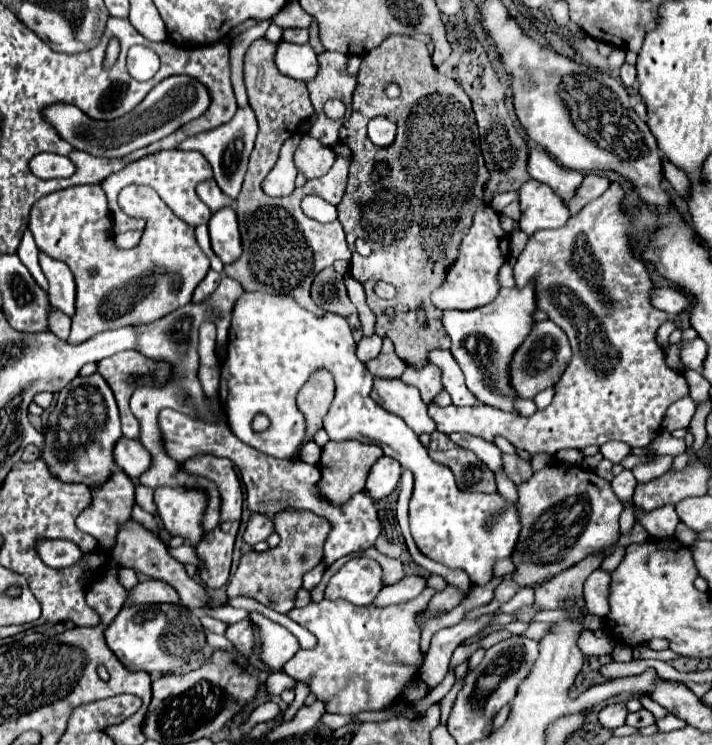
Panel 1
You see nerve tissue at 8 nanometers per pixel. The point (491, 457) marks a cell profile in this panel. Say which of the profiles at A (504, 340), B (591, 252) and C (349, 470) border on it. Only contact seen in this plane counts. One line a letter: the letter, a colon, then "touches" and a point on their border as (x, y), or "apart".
A: apart
B: touches (472, 434)
C: apart

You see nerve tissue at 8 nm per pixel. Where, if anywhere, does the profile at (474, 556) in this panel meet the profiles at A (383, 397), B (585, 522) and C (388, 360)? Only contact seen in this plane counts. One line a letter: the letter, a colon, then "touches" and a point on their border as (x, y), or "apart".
A: touches (389, 411)
B: touches (519, 531)
C: touches (369, 371)

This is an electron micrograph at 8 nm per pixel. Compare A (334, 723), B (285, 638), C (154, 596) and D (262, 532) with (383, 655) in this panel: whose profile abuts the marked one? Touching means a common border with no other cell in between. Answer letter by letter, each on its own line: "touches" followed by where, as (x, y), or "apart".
A: touches (341, 714)
B: touches (291, 657)
C: apart
D: apart

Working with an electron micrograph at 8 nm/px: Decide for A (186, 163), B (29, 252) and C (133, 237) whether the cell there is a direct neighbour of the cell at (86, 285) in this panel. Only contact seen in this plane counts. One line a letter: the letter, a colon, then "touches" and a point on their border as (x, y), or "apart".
A: touches (108, 207)
B: touches (34, 240)
C: touches (127, 248)

